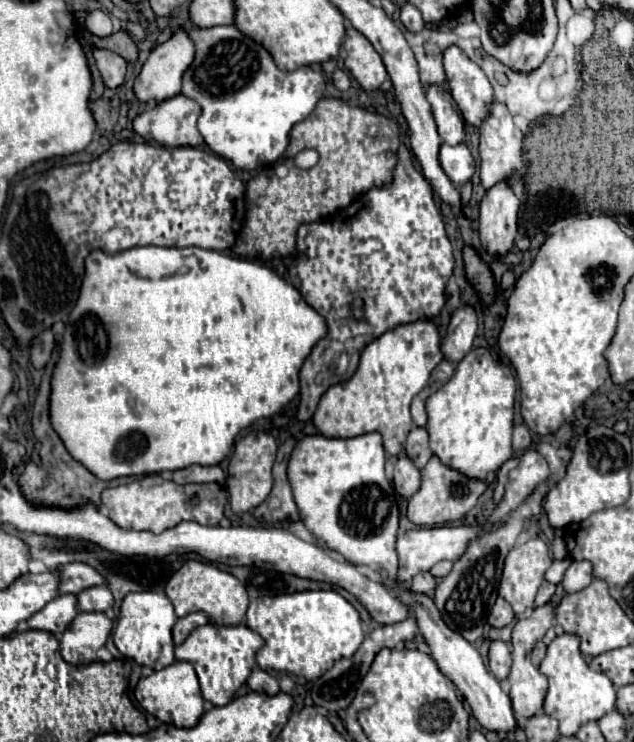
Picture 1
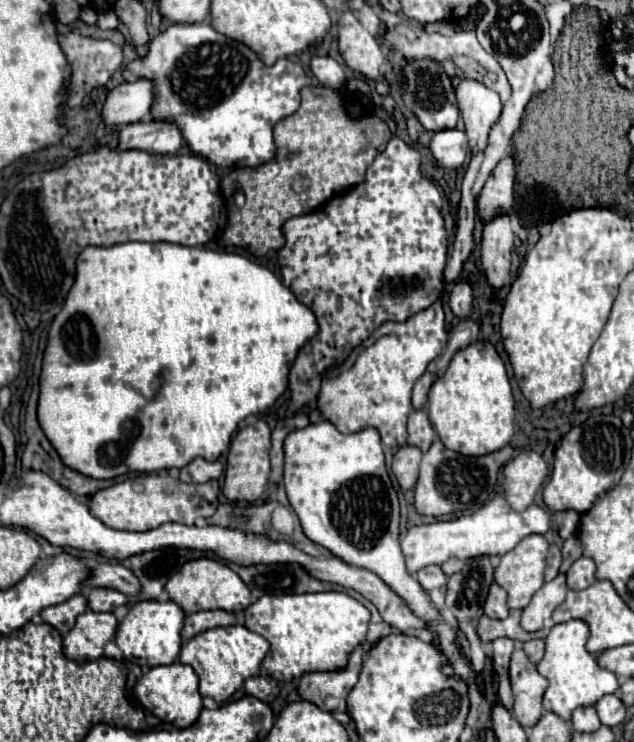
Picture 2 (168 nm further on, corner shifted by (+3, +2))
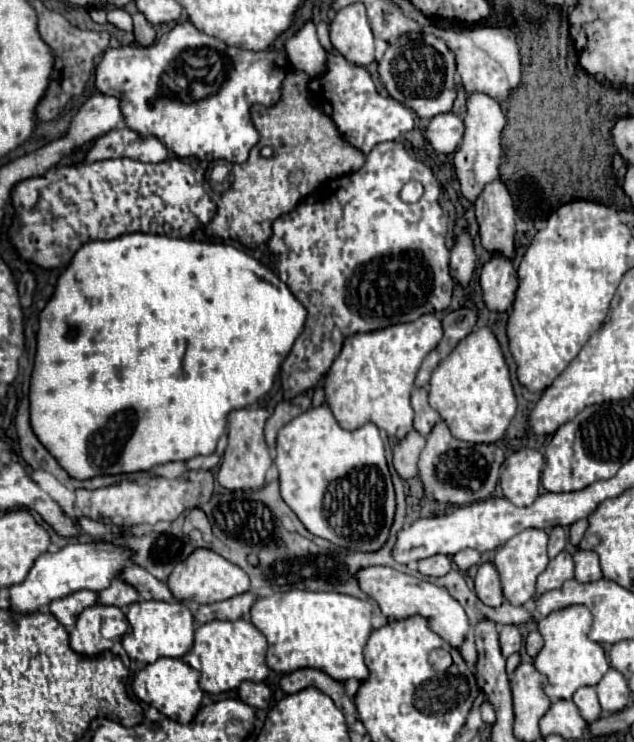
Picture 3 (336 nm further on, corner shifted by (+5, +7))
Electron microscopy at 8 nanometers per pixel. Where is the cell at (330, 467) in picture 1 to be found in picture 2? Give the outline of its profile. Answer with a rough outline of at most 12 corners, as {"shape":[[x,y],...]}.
{"shape":[[330,421],[284,441],[306,537],[380,575],[478,681],[456,631],[404,567],[380,433]]}

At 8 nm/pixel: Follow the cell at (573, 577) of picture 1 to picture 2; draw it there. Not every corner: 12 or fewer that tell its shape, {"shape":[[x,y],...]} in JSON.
{"shape":[[580,557],[566,573],[570,589],[596,581],[594,561]]}

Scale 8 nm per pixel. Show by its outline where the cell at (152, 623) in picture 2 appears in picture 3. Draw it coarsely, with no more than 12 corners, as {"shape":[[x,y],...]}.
{"shape":[[134,602],[122,648],[152,664],[182,658],[194,616],[182,602]]}

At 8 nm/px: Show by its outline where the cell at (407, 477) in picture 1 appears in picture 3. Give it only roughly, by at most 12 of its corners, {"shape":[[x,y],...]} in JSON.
{"shape":[[416,430],[394,448],[400,478],[418,476],[418,456],[426,444]]}

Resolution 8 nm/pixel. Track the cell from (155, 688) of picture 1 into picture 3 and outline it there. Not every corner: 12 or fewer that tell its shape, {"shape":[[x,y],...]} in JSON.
{"shape":[[158,658],[132,690],[160,714],[188,724],[202,704],[198,670]]}

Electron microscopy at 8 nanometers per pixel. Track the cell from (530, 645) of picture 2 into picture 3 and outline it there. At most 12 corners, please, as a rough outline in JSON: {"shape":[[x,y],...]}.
{"shape":[[538,630],[526,638],[526,652],[534,656],[540,652],[544,640]]}

